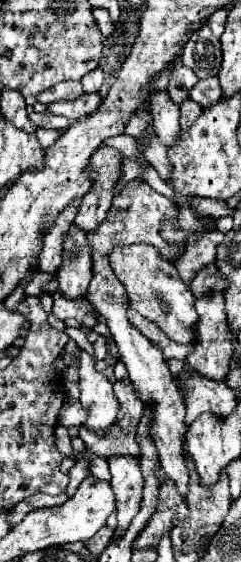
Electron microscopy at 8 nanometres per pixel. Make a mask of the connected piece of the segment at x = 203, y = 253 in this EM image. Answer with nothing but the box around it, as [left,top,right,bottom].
[175,230,225,282]

